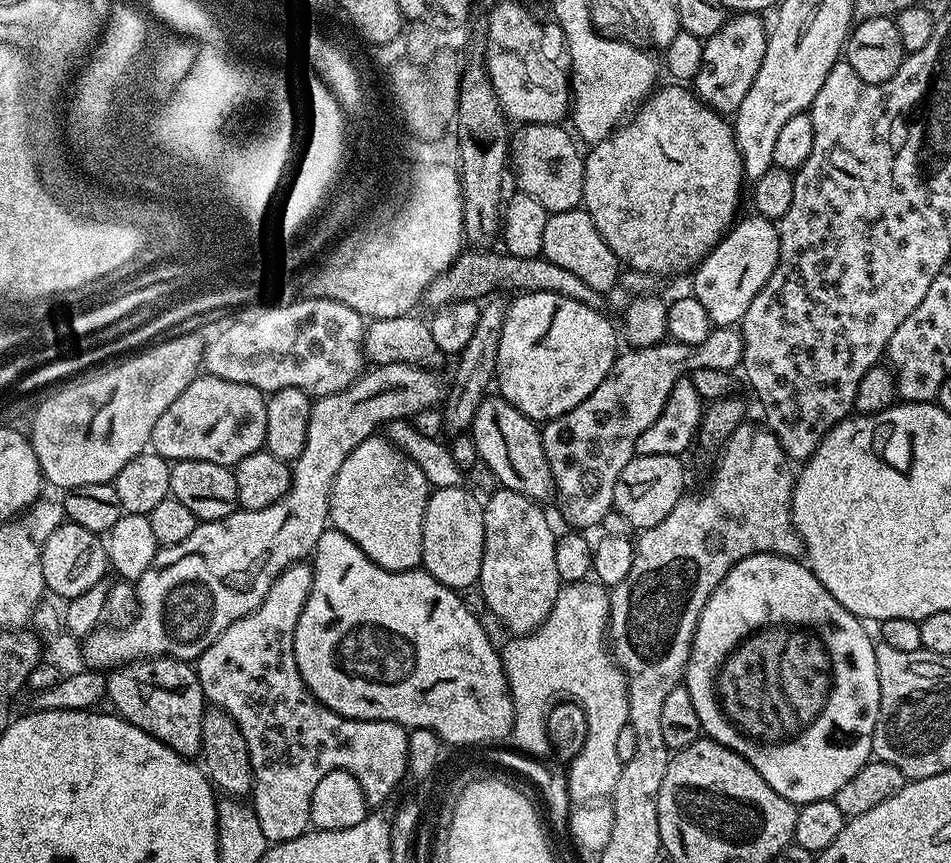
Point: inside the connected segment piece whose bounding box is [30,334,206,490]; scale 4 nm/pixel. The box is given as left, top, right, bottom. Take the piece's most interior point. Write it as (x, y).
(84, 433)

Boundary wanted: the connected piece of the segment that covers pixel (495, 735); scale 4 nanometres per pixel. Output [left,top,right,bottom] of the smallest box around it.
[294,526,514,744]

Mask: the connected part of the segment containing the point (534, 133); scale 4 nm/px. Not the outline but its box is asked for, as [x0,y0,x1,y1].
[510,123,584,214]

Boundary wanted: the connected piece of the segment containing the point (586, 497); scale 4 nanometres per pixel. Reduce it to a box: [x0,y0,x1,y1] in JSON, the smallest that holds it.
[542,327,744,530]

